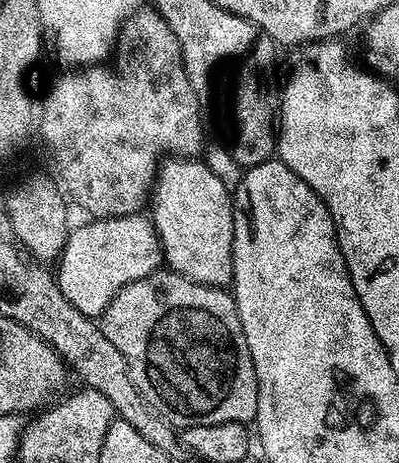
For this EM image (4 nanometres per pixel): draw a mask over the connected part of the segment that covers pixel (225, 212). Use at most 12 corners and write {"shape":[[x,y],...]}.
{"shape":[[164,161],[149,198],[163,262],[232,285],[233,194],[206,161]]}

